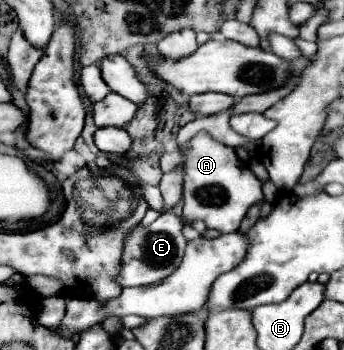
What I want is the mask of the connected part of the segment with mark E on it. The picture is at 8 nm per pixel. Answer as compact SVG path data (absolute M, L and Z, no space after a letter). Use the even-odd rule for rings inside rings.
M163 212L147 228L137 226L125 242L123 260L121 260L123 270L119 276L119 284L121 286L145 286L145 284L157 284L163 278L167 278L181 264L181 258L185 252L187 240L183 238L181 228L183 228L183 220L171 212Z

